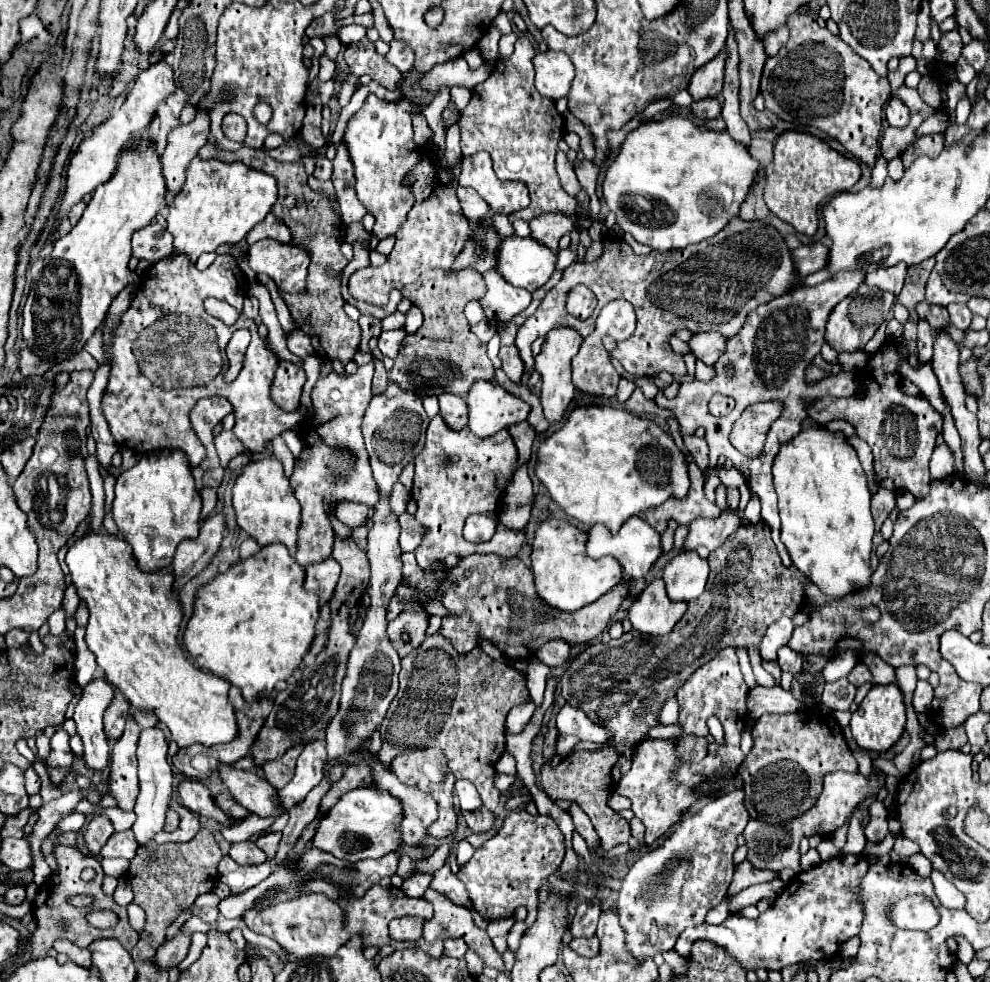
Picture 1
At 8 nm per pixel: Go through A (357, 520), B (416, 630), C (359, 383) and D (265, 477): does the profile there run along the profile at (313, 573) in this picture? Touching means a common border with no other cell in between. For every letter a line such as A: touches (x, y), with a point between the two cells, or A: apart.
A: apart
B: apart
C: touches (318, 561)
D: apart

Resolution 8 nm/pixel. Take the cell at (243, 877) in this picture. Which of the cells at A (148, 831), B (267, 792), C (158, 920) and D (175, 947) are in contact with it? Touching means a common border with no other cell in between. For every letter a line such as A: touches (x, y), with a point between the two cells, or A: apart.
A: apart
B: apart
C: touches (217, 868)
D: apart

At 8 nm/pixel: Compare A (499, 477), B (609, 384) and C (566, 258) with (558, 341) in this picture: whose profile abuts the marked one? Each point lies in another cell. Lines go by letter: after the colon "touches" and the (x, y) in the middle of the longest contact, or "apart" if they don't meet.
A: apart
B: touches (571, 370)
C: apart

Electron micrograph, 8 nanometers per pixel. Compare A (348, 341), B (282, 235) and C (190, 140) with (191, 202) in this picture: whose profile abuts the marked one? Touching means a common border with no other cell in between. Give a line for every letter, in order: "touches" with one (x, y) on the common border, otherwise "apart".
A: touches (267, 173)
B: touches (257, 223)
C: touches (185, 176)

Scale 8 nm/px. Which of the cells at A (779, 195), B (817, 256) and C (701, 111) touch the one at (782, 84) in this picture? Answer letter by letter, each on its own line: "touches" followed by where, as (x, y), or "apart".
A: touches (853, 158)
B: apart
C: apart

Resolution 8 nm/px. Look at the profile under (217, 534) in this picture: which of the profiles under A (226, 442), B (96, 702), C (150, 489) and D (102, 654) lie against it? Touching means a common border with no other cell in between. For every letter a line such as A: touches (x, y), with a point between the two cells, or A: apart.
A: apart
B: apart
C: touches (182, 541)
D: touches (174, 584)

